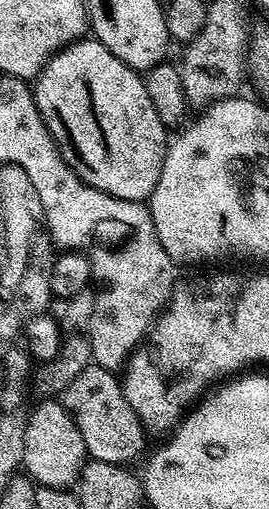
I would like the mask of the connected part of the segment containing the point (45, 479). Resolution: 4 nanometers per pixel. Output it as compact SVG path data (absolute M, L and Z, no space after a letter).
M52 397L41 398L39 402L31 408L25 429L23 470L41 487L71 488L79 480L88 455L82 433L63 402Z

